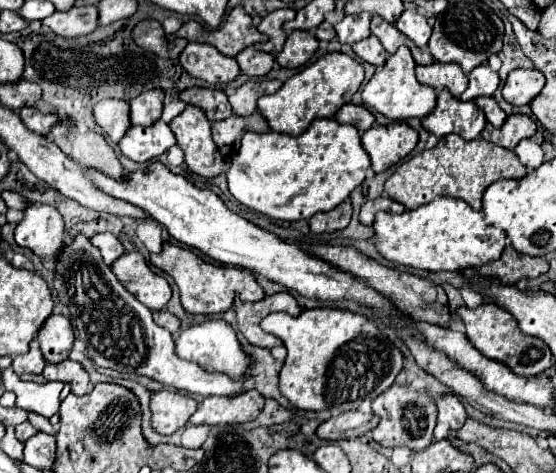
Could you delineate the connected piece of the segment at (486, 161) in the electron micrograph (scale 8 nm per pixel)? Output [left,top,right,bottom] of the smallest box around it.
[385,134,525,210]

